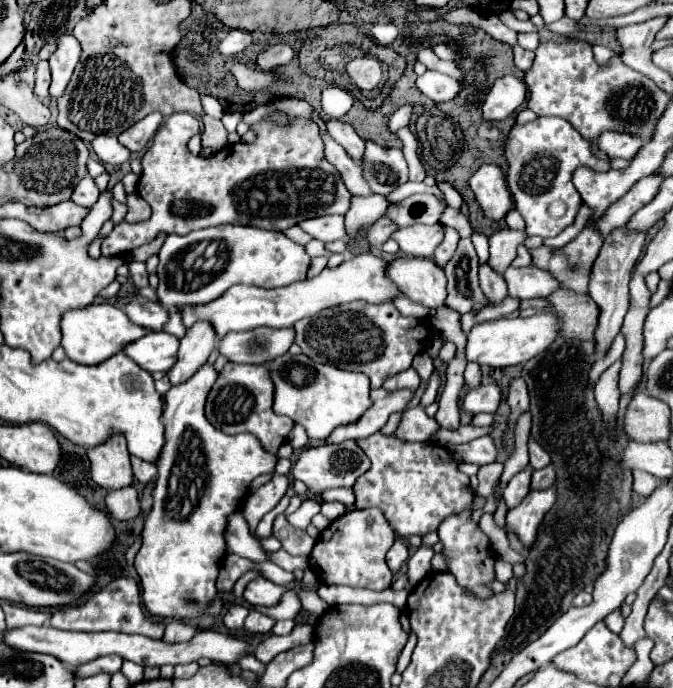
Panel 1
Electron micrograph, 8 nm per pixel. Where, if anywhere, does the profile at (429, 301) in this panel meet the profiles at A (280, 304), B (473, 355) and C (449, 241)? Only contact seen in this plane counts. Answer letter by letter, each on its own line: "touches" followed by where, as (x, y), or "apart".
A: touches (390, 279)
B: apart
C: touches (435, 264)

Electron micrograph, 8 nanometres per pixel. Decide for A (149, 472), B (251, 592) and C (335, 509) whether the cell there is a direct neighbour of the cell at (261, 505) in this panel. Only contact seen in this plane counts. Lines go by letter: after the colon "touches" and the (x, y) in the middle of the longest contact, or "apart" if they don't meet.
A: apart
B: apart
C: apart

